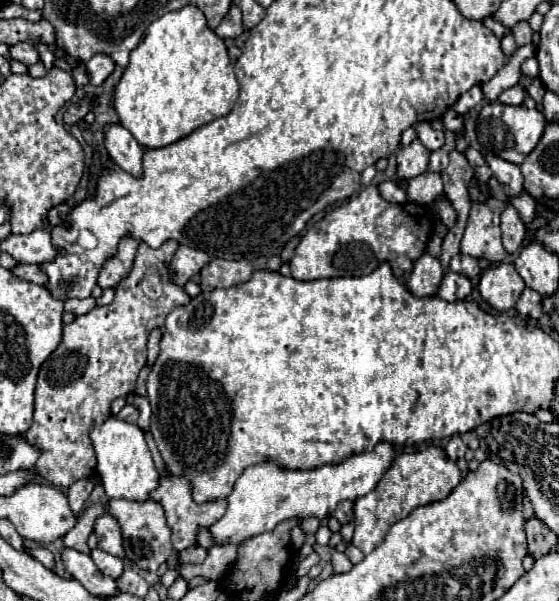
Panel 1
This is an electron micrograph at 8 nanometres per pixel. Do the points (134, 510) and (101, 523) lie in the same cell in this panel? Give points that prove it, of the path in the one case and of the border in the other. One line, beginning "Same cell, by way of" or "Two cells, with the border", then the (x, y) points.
Two cells, with the border (106, 512), (110, 513), (111, 515), (114, 515), (115, 519), (117, 519), (119, 525), (121, 526), (122, 544), (125, 559)

